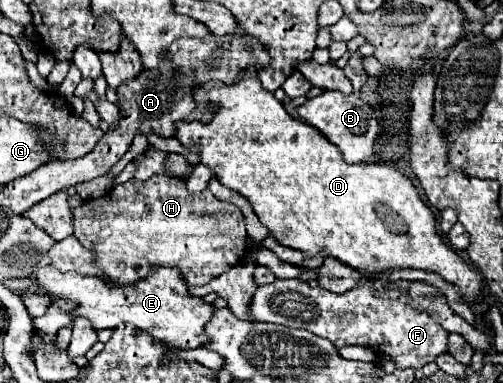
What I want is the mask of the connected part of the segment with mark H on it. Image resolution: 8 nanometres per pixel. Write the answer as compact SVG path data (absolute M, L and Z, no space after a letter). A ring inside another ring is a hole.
M152 176L146 182L128 180L126 184L112 188L108 194L74 208L74 236L96 254L98 268L102 268L110 280L120 284L142 280L148 276L150 268L172 266L182 272L190 286L202 286L226 272L226 268L238 264L238 260L244 260L248 250L244 216L234 204L220 202L210 190L190 194L182 180L168 176Z

